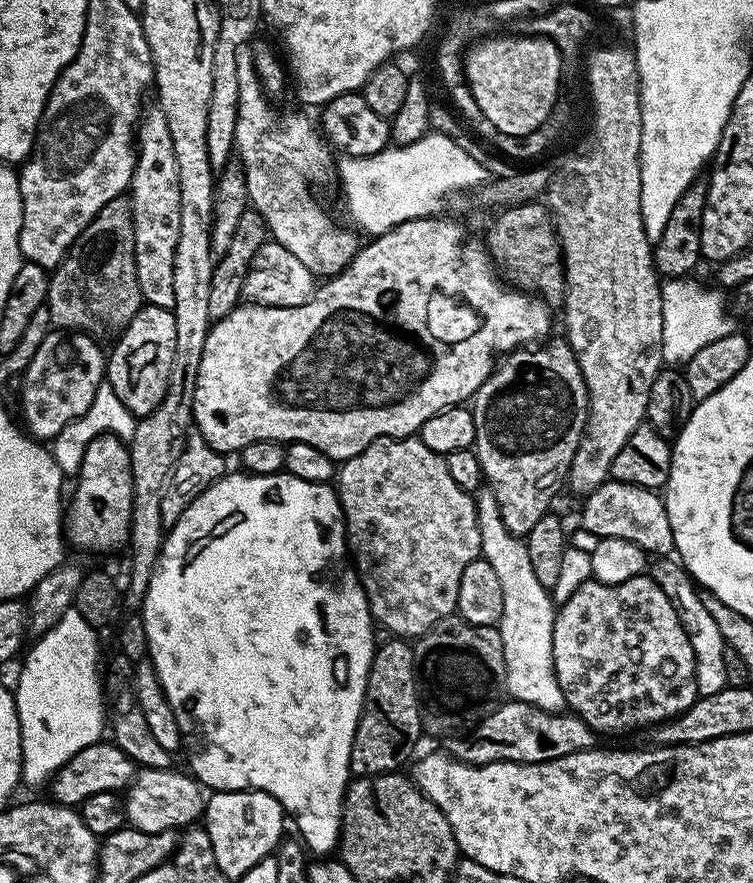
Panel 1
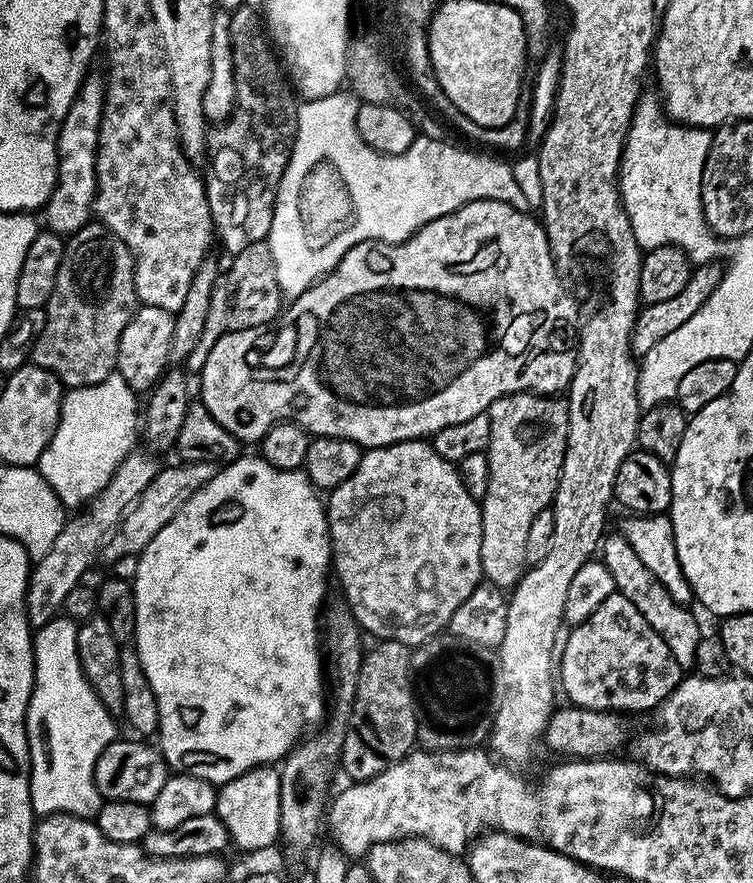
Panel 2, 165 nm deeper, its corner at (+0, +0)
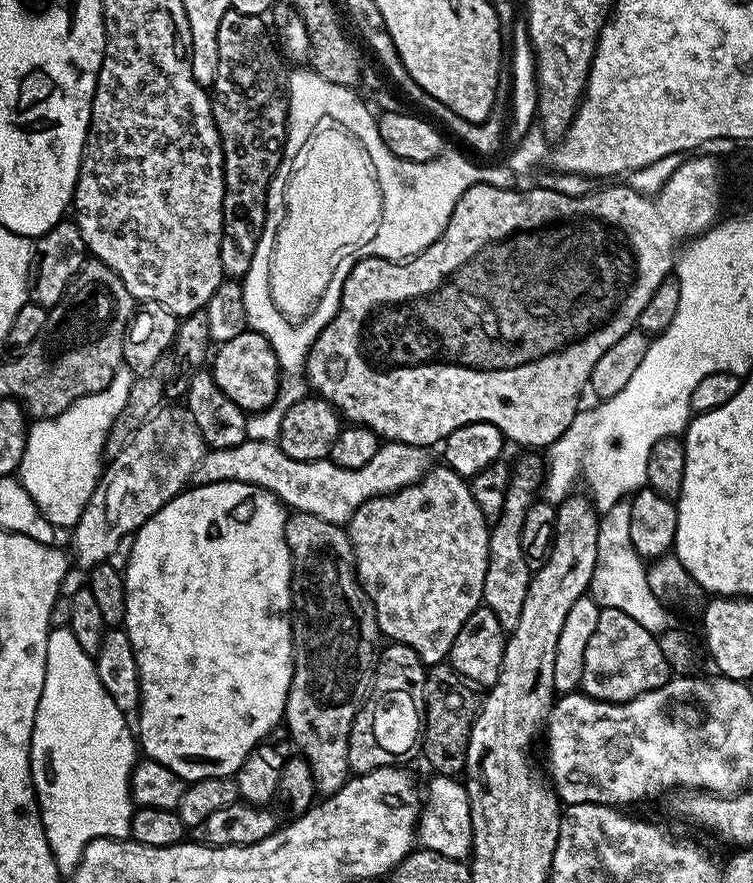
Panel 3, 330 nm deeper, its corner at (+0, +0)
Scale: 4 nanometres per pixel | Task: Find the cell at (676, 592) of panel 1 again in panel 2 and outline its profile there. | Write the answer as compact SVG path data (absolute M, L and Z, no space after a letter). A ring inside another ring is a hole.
M619 534L610 536L603 541L602 559L614 578L616 591L621 592L626 598L630 598L630 602L634 602L634 606L638 606L642 618L646 618L646 622L650 622L653 630L659 632L666 642L669 654L680 663L681 669L691 669L695 662L695 651L698 650L698 644L702 637L700 624L692 617L693 609L674 602L674 598L666 590L666 586L662 586L662 582L658 582L658 578L654 578L654 574L650 574L650 570L640 561L638 554L634 554L634 546L630 546L630 542L626 542L624 536Z

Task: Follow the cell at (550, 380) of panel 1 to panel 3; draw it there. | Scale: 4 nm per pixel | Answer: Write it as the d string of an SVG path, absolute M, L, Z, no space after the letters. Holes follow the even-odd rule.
M524 454L517 464L511 465L512 477L506 490L504 512L491 525L488 533L488 565L482 604L483 607L494 610L498 622L502 622L505 633L508 634L514 630L514 626L518 626L522 605L526 603L528 583L532 580L532 571L522 558L522 522L526 518L526 510L536 503L546 475L545 461L536 456L539 455Z

